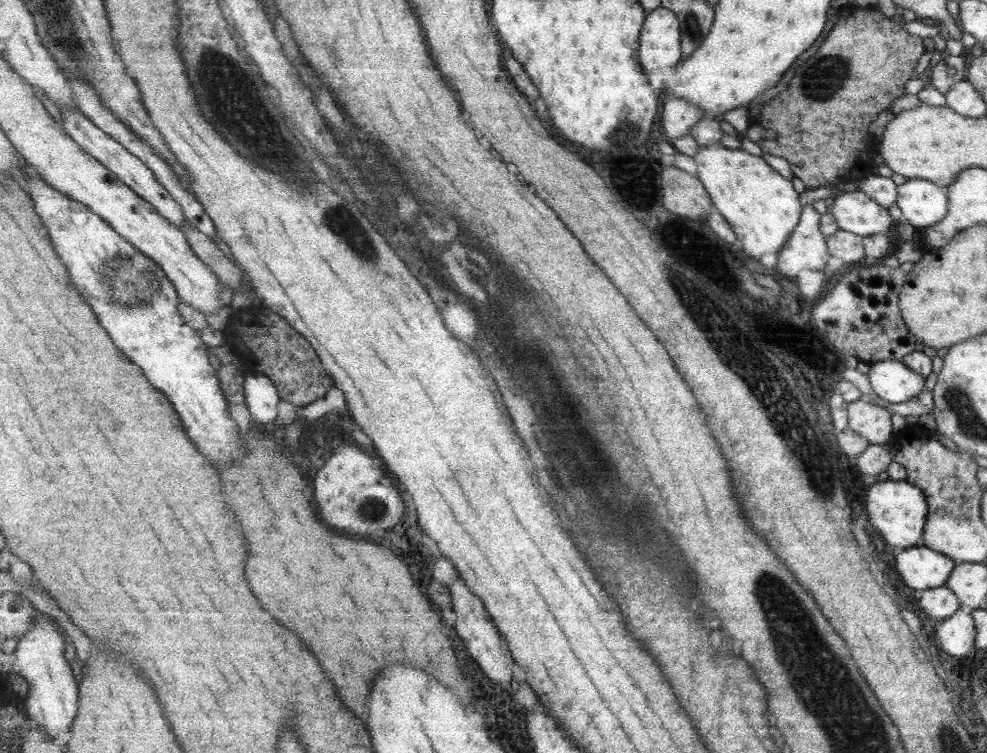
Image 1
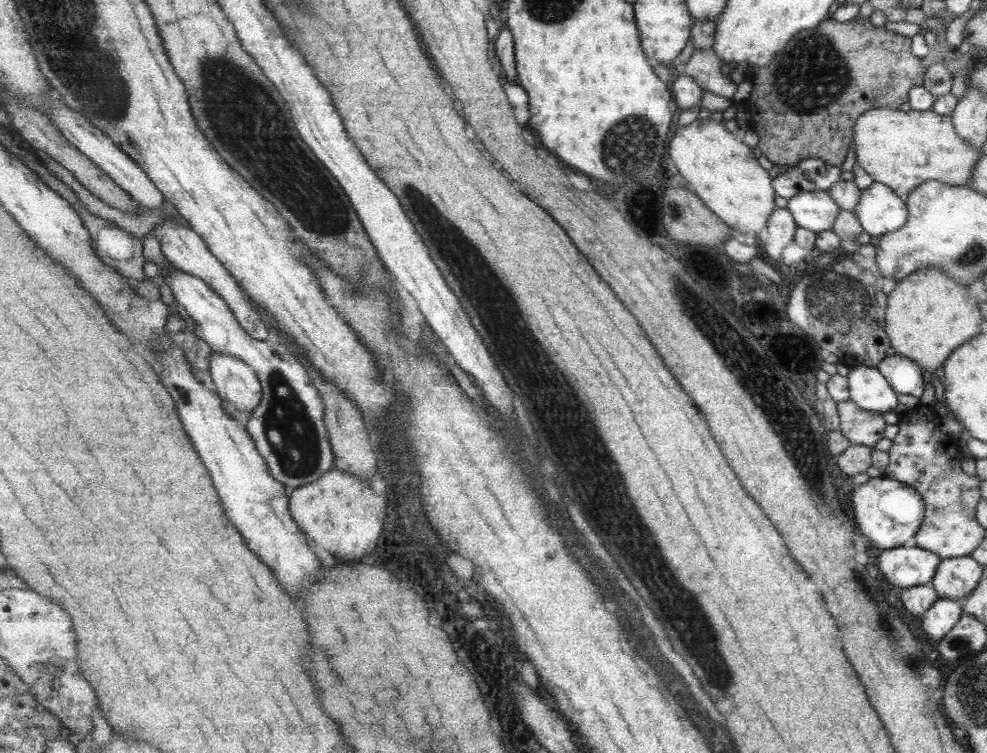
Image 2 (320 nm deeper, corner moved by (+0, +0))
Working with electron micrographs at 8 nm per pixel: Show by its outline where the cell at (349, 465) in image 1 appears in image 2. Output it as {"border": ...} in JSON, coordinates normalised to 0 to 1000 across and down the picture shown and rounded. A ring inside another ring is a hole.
{"border":[[[341,622],[315,643],[300,648],[294,667],[297,688],[308,708],[323,726],[350,746],[366,744],[378,733],[388,707],[392,672],[392,660],[382,657],[372,637]]]}

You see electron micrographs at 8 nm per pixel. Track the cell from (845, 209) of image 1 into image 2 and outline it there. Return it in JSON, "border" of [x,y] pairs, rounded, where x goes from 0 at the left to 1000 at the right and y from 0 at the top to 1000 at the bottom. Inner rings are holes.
{"border":[[[838,254],[811,255],[797,264],[795,276],[801,283],[807,301],[826,309],[839,307],[851,282],[851,276],[848,276],[848,272],[840,263]]]}

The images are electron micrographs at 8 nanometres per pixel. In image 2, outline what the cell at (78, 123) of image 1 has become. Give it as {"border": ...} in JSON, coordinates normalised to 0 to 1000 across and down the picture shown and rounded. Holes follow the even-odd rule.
{"border":[[[168,291],[156,303],[157,313],[163,320],[164,333],[168,343],[180,357],[196,367],[204,368],[214,378],[215,384],[223,389],[227,400],[239,416],[244,433],[260,452],[276,450],[275,441],[263,414],[253,400],[251,389],[244,382],[240,371],[232,361],[231,356],[212,332],[211,324],[202,309],[196,307],[189,299],[179,297],[176,291]]]}

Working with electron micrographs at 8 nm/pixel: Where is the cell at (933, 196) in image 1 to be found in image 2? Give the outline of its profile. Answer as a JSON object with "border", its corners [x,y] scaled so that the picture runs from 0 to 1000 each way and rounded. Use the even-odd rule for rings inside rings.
{"border":[[[884,240],[877,251],[870,254],[864,283],[868,295],[882,316],[893,315],[909,307],[919,292],[919,275],[917,267],[900,246]]]}

